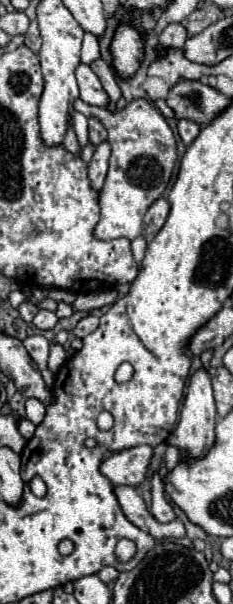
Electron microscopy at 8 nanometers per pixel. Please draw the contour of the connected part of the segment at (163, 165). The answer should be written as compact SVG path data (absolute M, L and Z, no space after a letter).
M77 99L75 111L83 113L85 117L99 119L107 133L111 145L109 157L109 173L105 185L99 195L101 205L101 219L95 227L97 239L117 239L125 237L133 241L143 231L143 217L147 209L163 195L171 181L171 173L177 161L177 139L167 125L165 117L157 107L153 107L147 99L135 99L127 103L121 111L107 111L103 107L91 107Z

